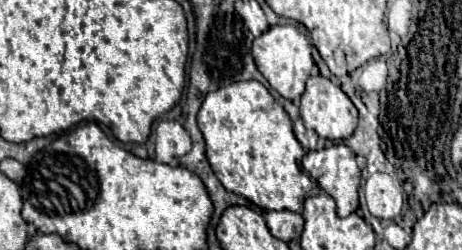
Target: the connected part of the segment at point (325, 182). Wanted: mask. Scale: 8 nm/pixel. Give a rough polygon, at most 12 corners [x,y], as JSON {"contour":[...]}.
{"contour":[[350,147],[310,151],[302,169],[336,201],[358,209],[360,169]]}

